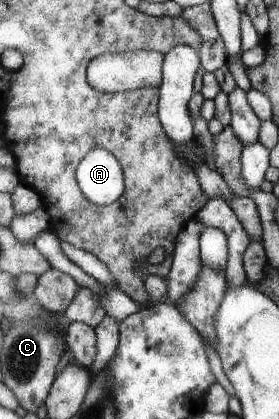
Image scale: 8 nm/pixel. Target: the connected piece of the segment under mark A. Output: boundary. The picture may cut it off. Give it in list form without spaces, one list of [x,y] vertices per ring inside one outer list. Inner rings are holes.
[[[104,148],[90,150],[76,170],[79,188],[96,205],[115,202],[123,194],[123,180],[119,161]]]

